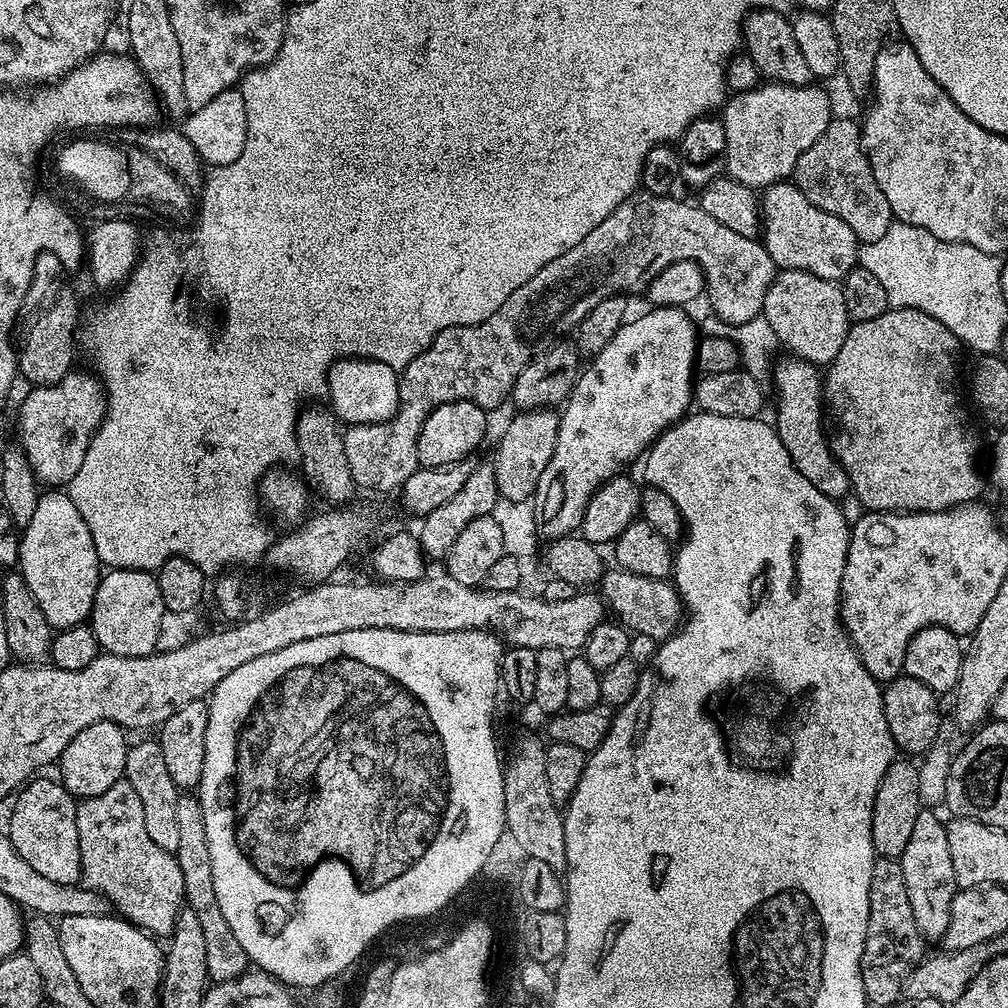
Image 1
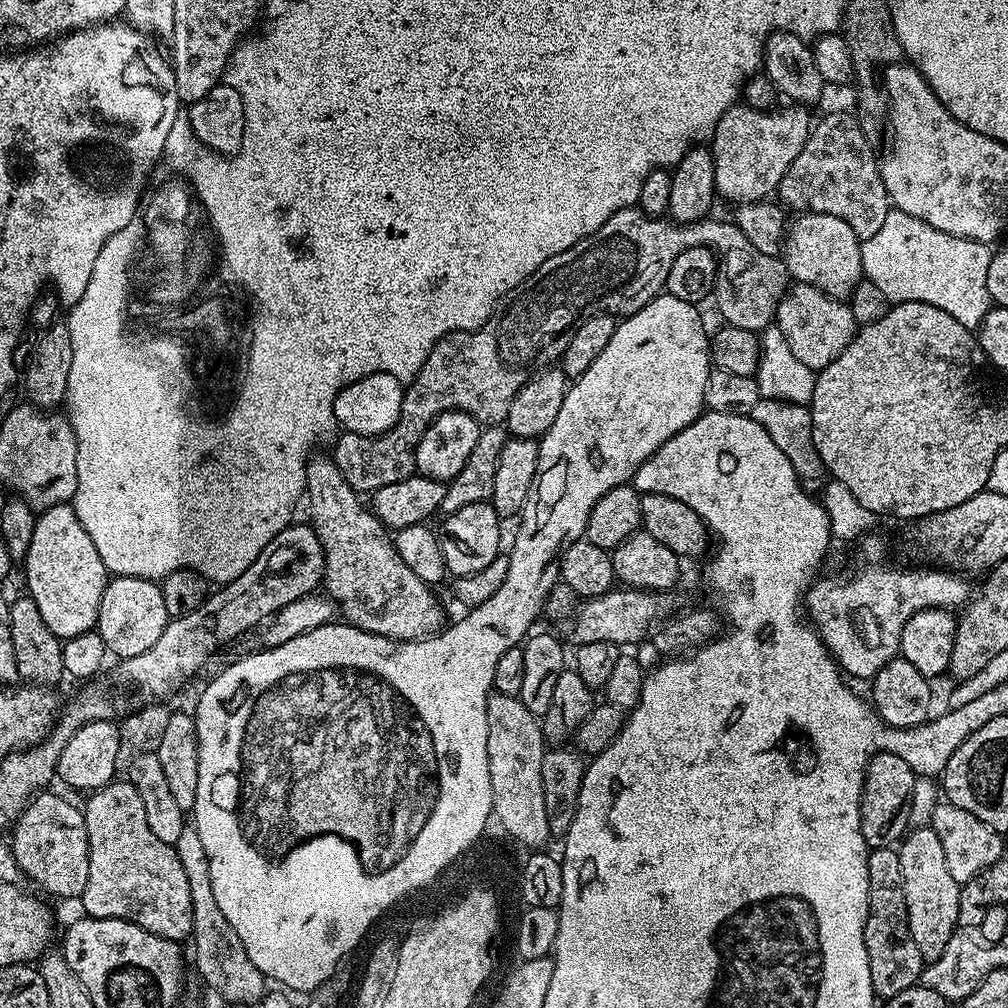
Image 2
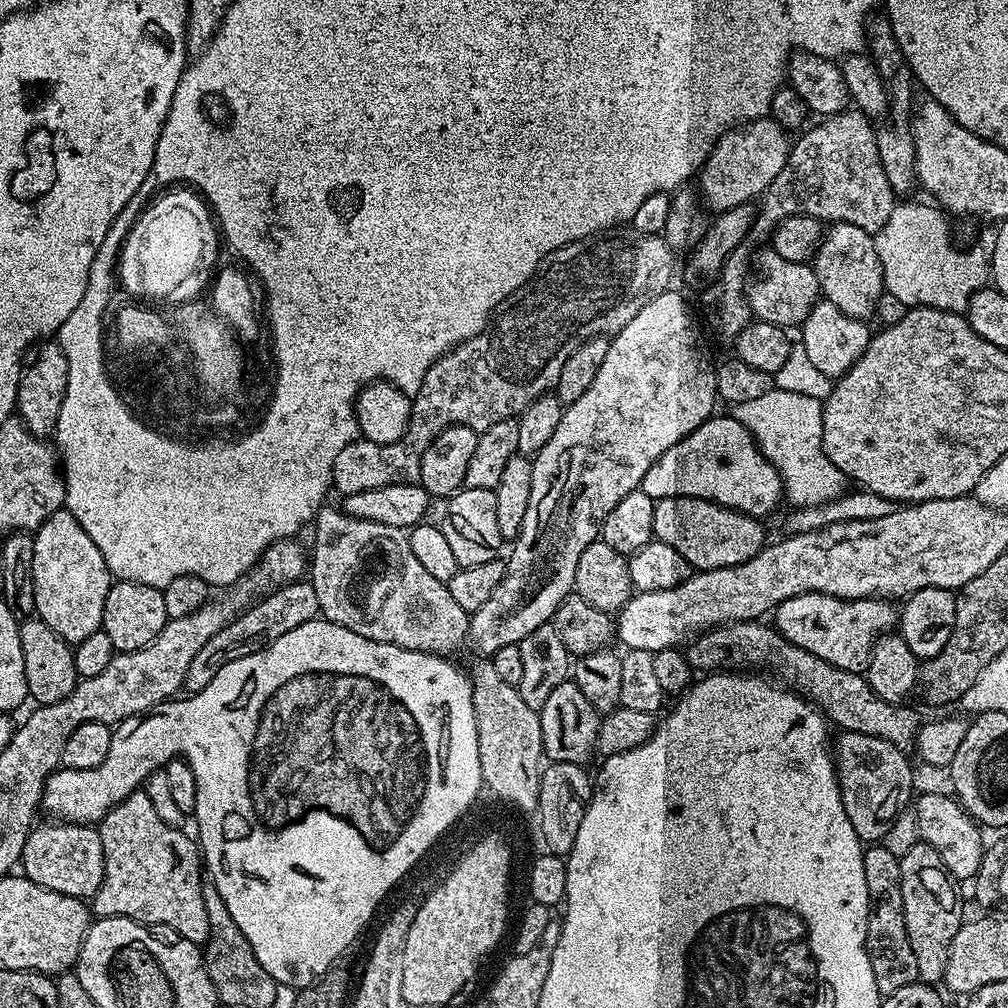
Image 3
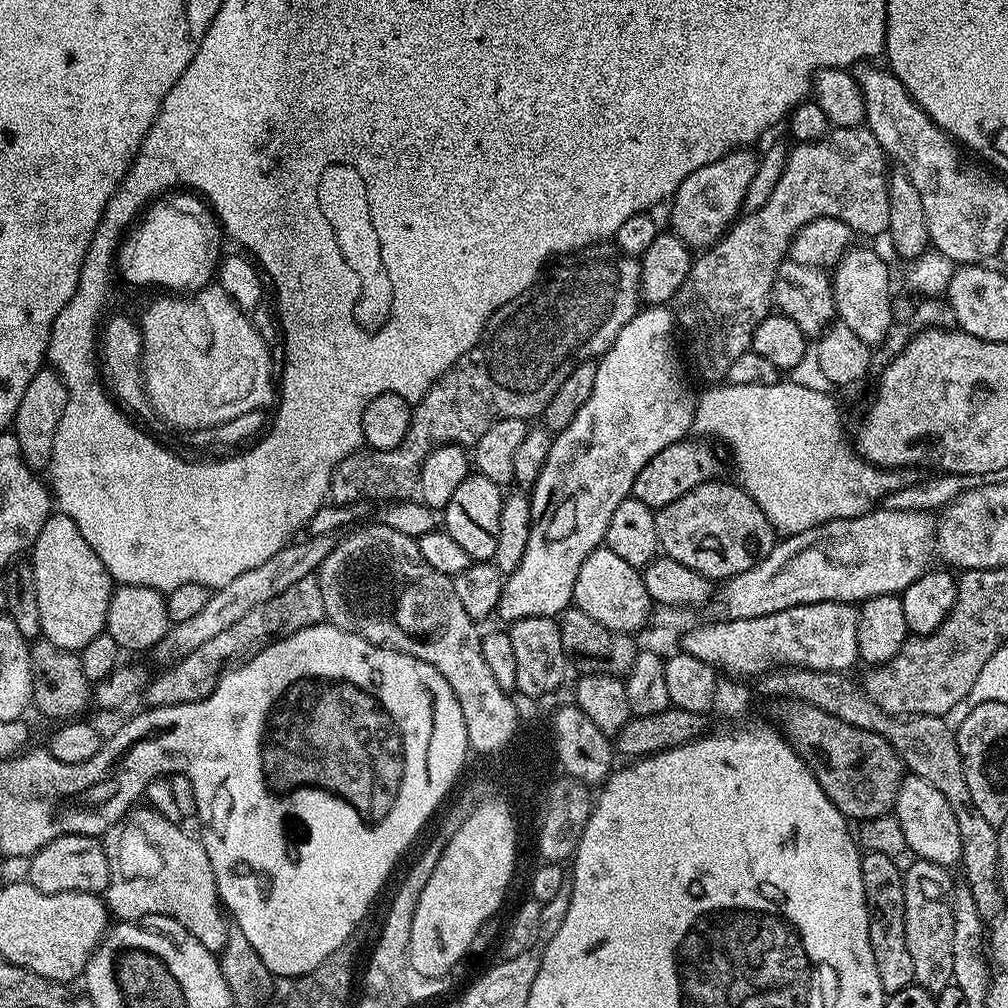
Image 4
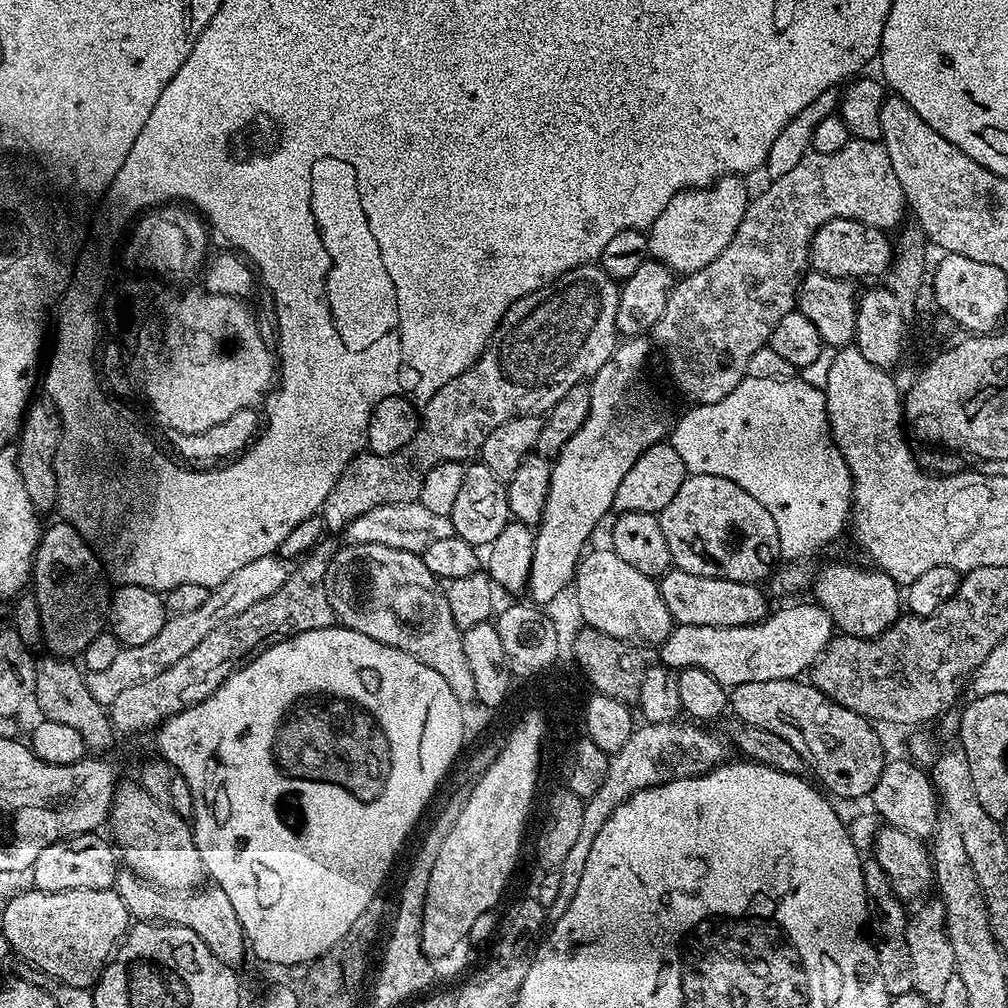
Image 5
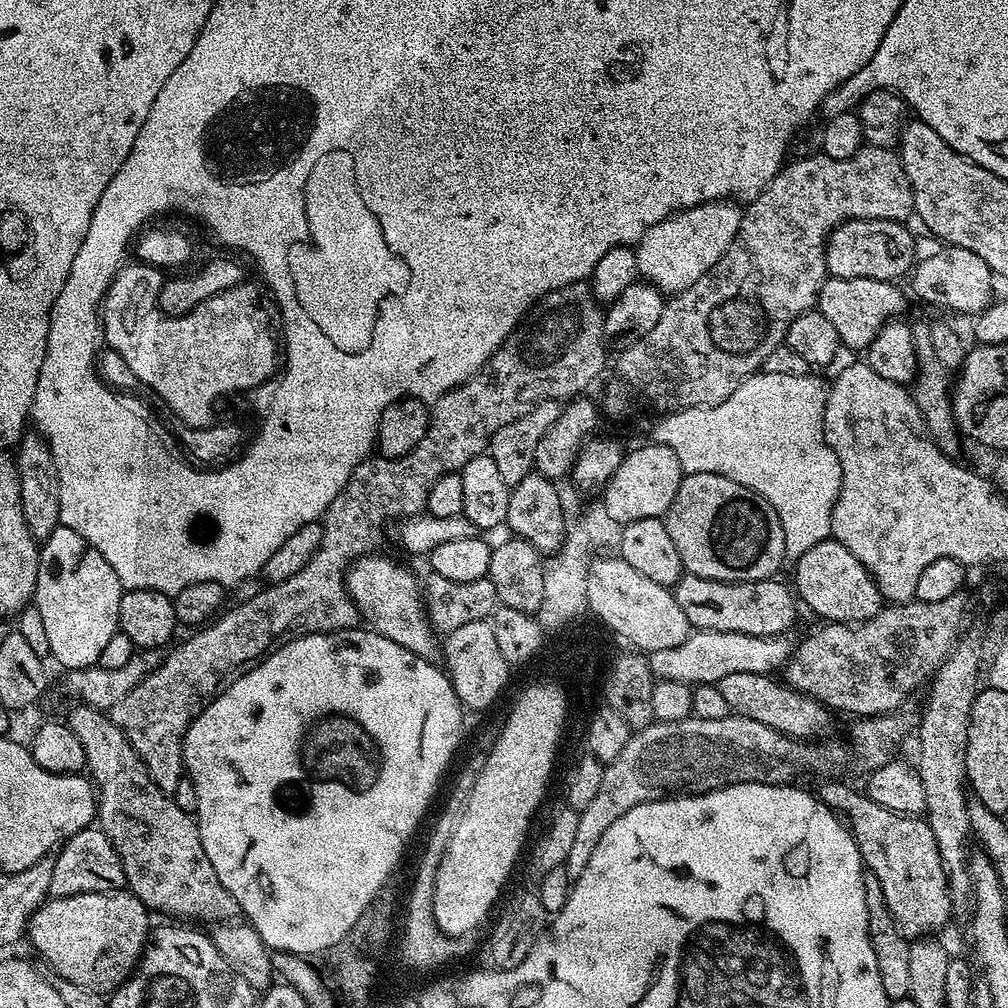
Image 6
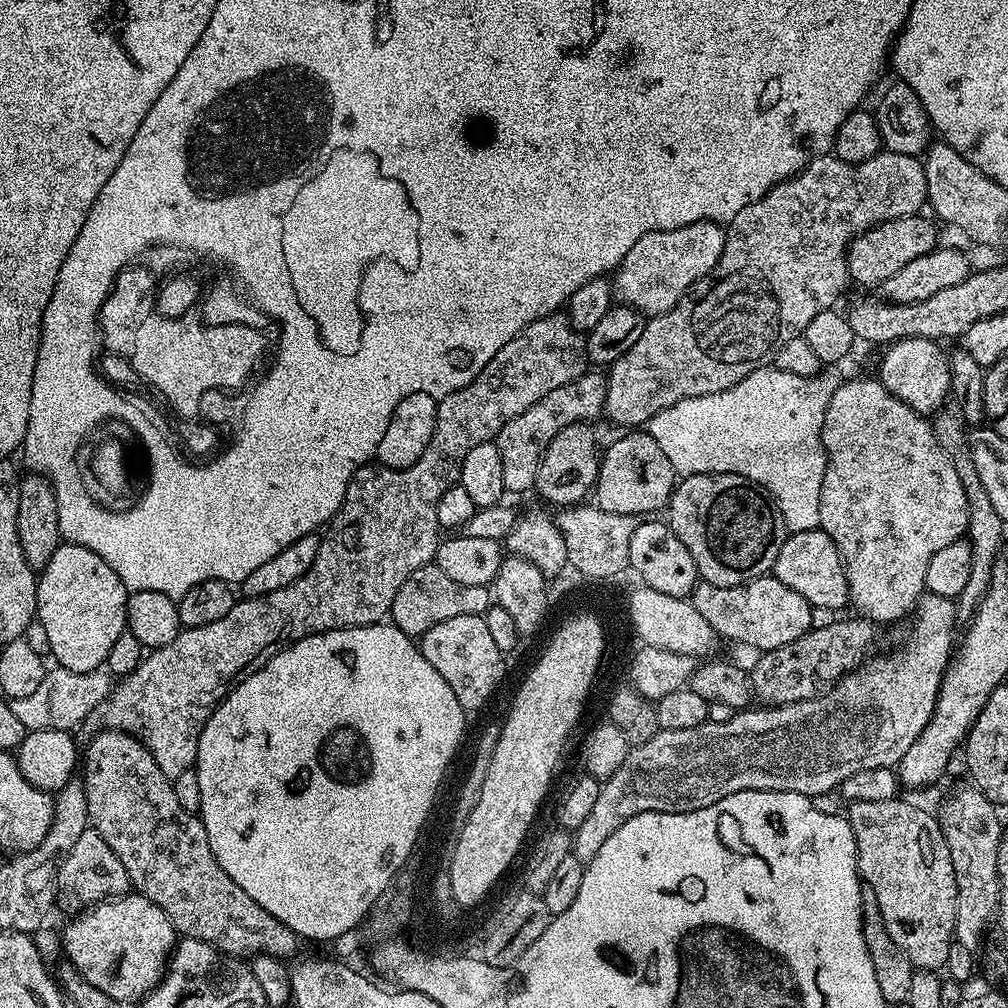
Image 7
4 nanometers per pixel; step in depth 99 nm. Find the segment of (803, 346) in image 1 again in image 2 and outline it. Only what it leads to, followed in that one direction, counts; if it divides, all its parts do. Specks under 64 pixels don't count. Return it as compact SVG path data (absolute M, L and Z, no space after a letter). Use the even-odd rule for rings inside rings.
M793 283L780 299L775 323L779 325L796 358L812 369L830 366L834 358L850 346L858 331L858 323L843 299L826 294L809 284Z

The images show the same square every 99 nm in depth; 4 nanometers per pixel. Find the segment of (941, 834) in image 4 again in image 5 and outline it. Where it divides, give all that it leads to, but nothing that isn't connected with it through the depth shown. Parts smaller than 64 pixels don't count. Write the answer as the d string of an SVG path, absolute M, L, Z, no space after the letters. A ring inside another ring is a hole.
M889 759L885 763L870 797L870 803L873 804L871 807L885 825L905 831L912 836L928 838L935 833L937 823L942 816L938 792L932 783L931 775L925 769L923 772L920 769L923 767L919 763L908 760Z

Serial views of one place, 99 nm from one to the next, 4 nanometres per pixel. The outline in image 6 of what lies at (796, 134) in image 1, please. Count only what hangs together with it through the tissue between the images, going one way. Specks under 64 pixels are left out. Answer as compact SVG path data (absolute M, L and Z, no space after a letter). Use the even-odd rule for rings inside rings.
M728 198L685 208L683 212L673 212L662 222L650 226L635 245L637 273L665 294L675 294L694 286L694 282L698 282L698 278L702 278L702 274L716 265L726 254L726 250L730 250L730 242L734 242L734 234L738 234L738 226L743 217L741 205Z

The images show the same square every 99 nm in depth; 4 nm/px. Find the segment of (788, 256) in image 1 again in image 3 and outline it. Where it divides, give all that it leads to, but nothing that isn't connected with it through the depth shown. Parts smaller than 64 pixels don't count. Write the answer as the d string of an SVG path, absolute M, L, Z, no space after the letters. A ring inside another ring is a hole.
M833 223L825 231L824 239L820 241L820 249L816 251L814 257L814 267L823 299L838 306L838 310L842 310L842 314L867 321L868 315L871 317L877 311L879 298L885 291L884 275L882 274L882 266L878 262L878 250L873 233L862 230L858 226Z

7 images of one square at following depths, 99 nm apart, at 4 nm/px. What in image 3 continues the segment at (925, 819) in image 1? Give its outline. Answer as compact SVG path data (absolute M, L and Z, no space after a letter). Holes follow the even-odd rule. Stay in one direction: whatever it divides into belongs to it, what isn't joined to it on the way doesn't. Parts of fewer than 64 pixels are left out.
M919 840L900 859L903 917L910 937L910 947L918 961L918 974L923 983L939 985L946 974L946 958L950 942L964 923L958 904L957 885L945 870L943 855L936 848Z

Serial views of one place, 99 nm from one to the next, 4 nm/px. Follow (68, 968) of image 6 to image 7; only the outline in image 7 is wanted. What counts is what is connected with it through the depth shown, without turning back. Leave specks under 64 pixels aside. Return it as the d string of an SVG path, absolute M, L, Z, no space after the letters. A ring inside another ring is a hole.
M125 894L116 897L115 900L106 900L103 904L97 904L89 908L83 914L76 914L62 931L62 952L67 963L72 964L90 986L98 986L102 994L110 994L110 998L119 1000L121 1005L139 1002L148 993L156 989L157 984L164 979L172 949L178 943L178 933L173 928L170 918L150 898L139 894Z

